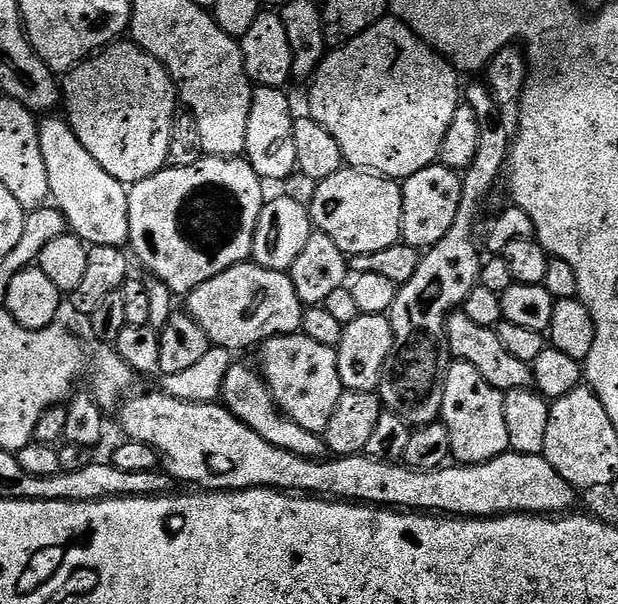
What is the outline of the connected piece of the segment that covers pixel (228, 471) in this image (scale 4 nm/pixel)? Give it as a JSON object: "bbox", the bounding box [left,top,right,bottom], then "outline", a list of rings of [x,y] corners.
{"bbox":[119,389,578,519],"outline":[[[157,389],[157,391],[145,391],[142,395],[132,395],[133,394],[130,394],[119,407],[119,412],[121,411],[121,427],[125,430],[124,438],[134,443],[151,445],[151,449],[155,449],[158,456],[163,460],[164,470],[168,472],[168,474],[172,476],[178,484],[194,483],[194,485],[197,486],[194,488],[204,489],[209,493],[215,491],[246,491],[252,487],[267,487],[282,493],[304,493],[309,497],[324,497],[330,501],[363,503],[366,505],[372,505],[378,509],[404,509],[409,513],[440,513],[445,517],[464,517],[466,519],[492,519],[498,515],[520,514],[557,517],[562,513],[568,512],[570,508],[572,508],[569,506],[576,501],[578,495],[578,492],[572,487],[572,485],[567,481],[563,481],[563,477],[559,477],[559,473],[555,473],[555,469],[551,469],[551,465],[546,461],[545,456],[542,454],[520,455],[519,453],[508,450],[505,454],[495,457],[486,463],[446,465],[444,467],[437,468],[435,471],[413,471],[409,467],[406,467],[404,462],[398,461],[396,463],[384,463],[383,461],[373,459],[364,453],[360,455],[339,455],[336,457],[326,457],[324,459],[308,459],[307,457],[299,457],[287,449],[279,449],[279,445],[271,445],[271,441],[263,441],[263,437],[259,437],[259,433],[255,433],[255,429],[251,429],[247,425],[243,425],[243,421],[239,421],[239,417],[235,417],[220,402],[188,403],[186,399],[177,399],[174,395],[168,395],[163,389]]]}

